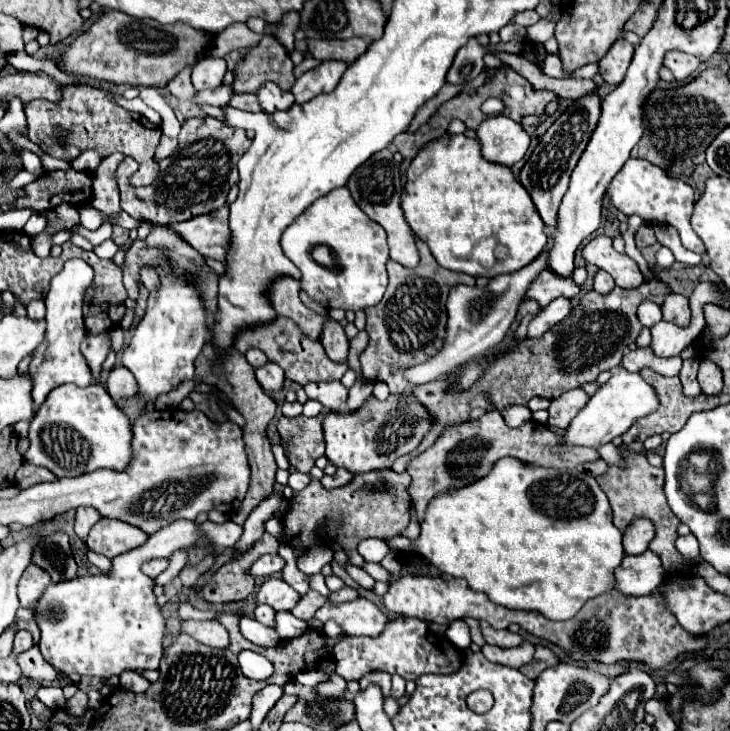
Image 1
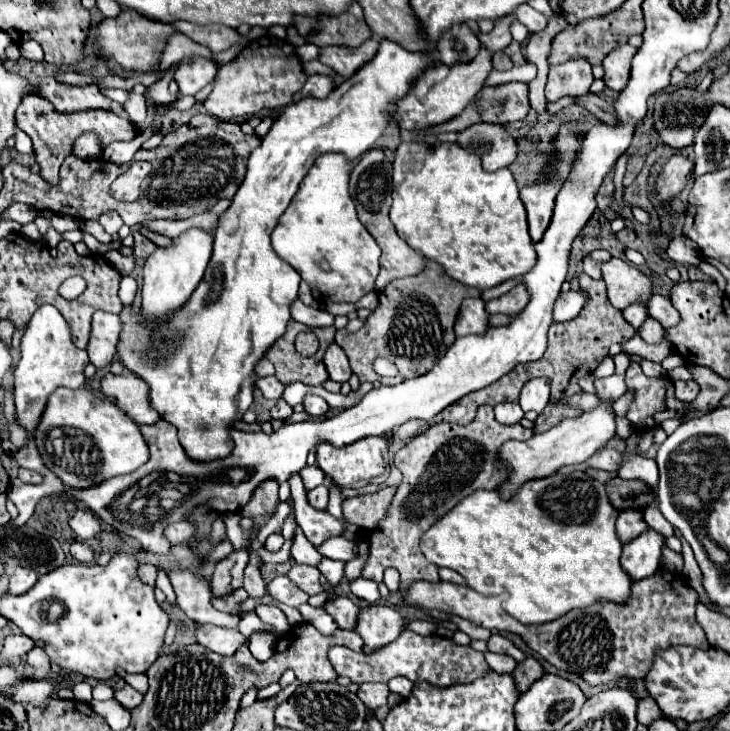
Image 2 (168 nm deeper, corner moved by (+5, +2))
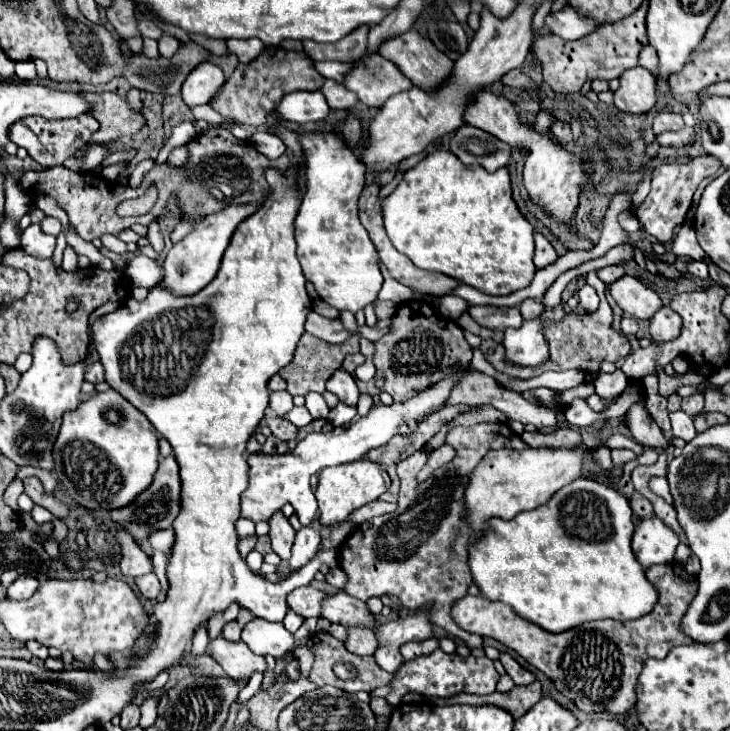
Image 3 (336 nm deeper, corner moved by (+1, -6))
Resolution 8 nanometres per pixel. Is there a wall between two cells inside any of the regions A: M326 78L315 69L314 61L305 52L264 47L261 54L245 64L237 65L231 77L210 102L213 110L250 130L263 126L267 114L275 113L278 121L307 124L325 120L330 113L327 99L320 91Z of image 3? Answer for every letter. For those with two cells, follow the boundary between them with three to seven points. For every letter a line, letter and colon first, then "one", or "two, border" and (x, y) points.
A: two, border (319, 91), (290, 91), (278, 102), (274, 107), (274, 111)

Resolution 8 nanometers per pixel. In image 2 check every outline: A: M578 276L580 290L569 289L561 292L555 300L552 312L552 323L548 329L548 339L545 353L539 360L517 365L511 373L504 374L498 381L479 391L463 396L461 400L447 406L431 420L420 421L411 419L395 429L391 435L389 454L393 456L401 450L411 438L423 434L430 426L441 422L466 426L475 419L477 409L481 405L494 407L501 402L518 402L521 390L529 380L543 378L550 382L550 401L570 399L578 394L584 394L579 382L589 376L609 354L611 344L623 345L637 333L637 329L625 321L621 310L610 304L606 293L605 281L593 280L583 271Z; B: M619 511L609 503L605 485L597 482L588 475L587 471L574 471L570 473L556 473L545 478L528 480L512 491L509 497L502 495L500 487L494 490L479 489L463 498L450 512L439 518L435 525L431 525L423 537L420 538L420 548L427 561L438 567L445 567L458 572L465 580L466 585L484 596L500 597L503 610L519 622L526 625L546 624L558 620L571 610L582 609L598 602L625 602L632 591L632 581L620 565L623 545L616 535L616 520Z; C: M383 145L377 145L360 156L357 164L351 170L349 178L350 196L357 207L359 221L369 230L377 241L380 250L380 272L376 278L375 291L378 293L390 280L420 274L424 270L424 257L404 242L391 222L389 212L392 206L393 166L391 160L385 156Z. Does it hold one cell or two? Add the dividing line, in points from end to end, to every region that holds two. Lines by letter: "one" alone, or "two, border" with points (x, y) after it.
A: two, border (580, 289), (585, 295), (582, 308), (571, 319), (552, 323)
B: one
C: one

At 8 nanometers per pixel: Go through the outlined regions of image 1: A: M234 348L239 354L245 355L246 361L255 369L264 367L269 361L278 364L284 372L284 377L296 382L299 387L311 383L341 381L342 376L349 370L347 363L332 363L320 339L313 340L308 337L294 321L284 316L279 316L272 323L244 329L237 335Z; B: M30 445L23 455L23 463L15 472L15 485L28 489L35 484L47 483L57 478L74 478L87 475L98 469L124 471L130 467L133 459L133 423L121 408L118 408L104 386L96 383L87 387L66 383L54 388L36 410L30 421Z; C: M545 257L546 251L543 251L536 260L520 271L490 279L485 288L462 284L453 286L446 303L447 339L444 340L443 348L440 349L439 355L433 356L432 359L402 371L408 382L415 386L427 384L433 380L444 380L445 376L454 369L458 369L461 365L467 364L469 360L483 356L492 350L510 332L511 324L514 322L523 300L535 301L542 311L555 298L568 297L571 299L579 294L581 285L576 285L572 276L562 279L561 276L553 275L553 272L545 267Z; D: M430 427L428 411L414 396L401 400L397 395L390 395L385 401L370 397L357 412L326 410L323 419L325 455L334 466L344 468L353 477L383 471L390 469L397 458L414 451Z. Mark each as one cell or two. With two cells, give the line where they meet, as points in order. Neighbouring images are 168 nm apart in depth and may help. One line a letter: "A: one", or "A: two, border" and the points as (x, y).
A: two, border (245, 355), (252, 347), (255, 347), (269, 360)
B: two, border (23, 461), (45, 467), (57, 477)
C: two, border (546, 268), (527, 286), (524, 293), (525, 298)
D: one

